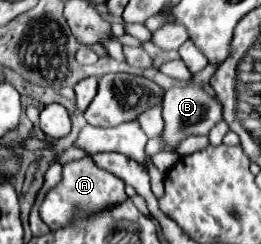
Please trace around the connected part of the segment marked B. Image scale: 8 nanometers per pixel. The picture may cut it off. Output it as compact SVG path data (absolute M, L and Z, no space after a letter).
M217 63L207 65L205 69L201 69L199 73L195 73L189 81L189 85L185 87L171 87L169 91L165 91L163 97L163 113L165 113L165 141L167 141L167 151L171 151L183 137L187 135L209 135L209 131L223 121L223 105L211 97L207 93L207 85L211 83L211 77L217 71Z

